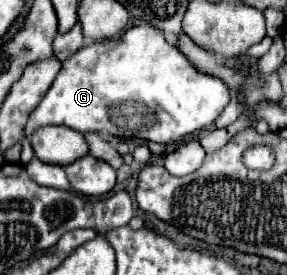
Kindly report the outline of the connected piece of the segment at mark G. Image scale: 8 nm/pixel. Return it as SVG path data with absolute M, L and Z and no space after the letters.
M149 23L127 29L123 35L91 43L63 61L63 69L55 77L49 93L41 101L41 105L31 113L29 123L25 127L25 135L29 137L35 129L43 125L65 125L81 133L103 131L123 139L145 139L157 143L171 143L183 135L201 131L215 123L219 113L231 99L229 87L221 83L221 79L213 79L213 75L205 75L191 65L177 47L169 45L163 39L163 33Z

